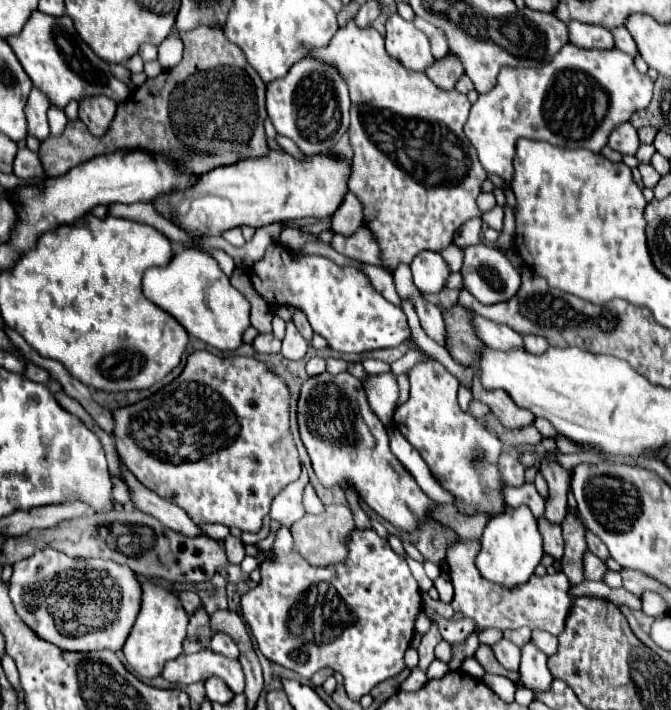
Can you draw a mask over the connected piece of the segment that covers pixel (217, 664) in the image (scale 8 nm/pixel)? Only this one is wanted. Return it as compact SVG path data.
M211 648L179 656L167 662L161 676L171 684L183 684L183 686L193 682L205 682L205 678L217 676L223 678L225 684L235 694L241 694L245 690L245 674L241 664L233 662L231 658L225 658L223 654L217 654Z

